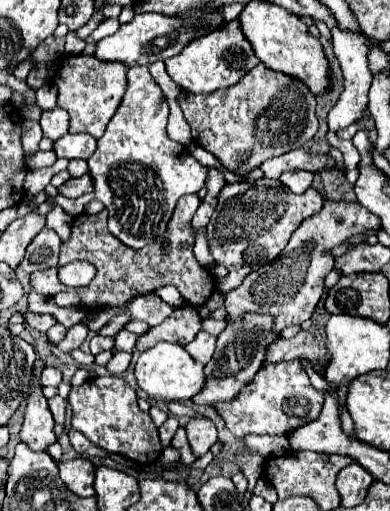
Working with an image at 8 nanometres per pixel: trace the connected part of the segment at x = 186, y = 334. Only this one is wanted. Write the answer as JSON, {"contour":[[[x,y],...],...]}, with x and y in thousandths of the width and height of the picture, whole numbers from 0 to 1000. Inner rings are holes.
{"contour":[[[479,595],[469,603],[454,603],[423,630],[413,630],[413,634],[382,642],[372,654],[362,654],[351,661],[346,681],[356,689],[367,689],[367,685],[397,677],[413,665],[474,677],[500,661],[500,654],[510,646],[515,646],[515,618],[505,614],[500,603],[490,603]]]}

